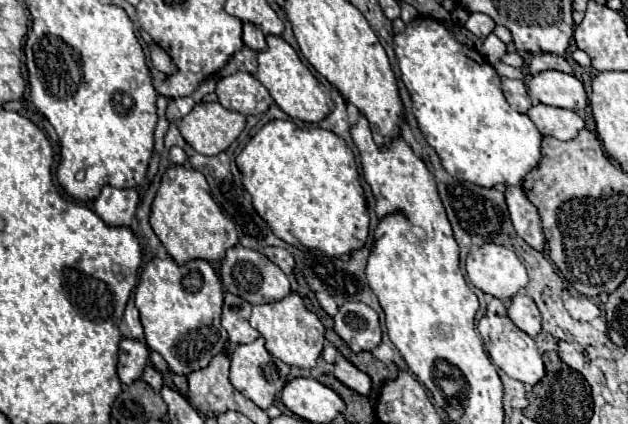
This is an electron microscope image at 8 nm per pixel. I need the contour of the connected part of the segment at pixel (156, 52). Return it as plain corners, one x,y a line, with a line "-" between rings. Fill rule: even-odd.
155,43
149,45
149,57
151,57
151,63
157,71
161,71
165,75
171,75
175,71
175,65
173,65
171,57
159,45
155,45

